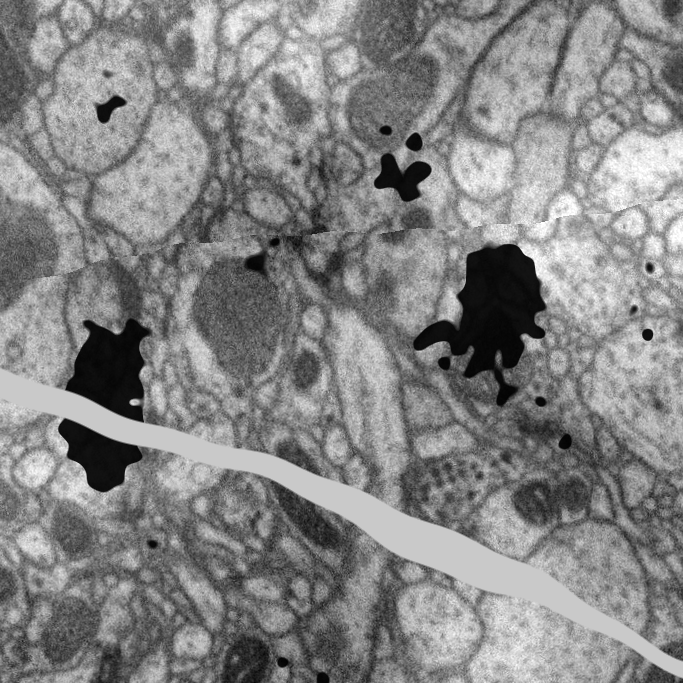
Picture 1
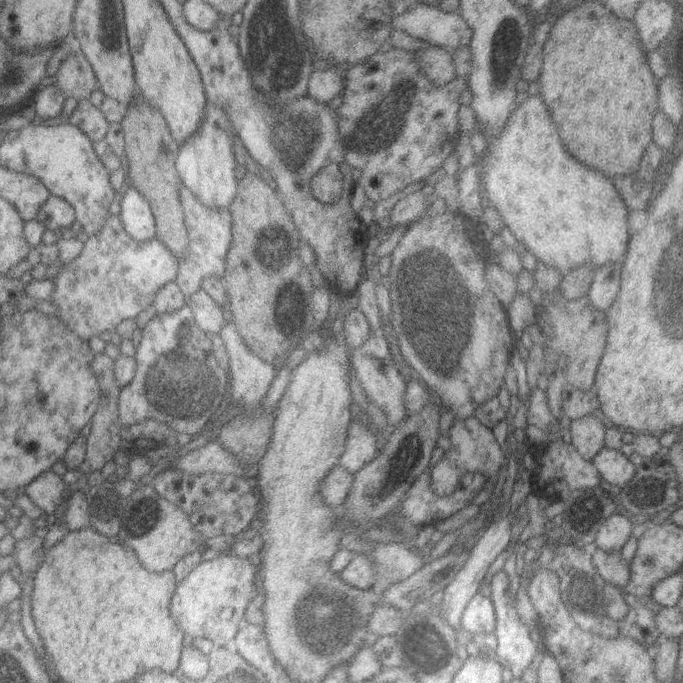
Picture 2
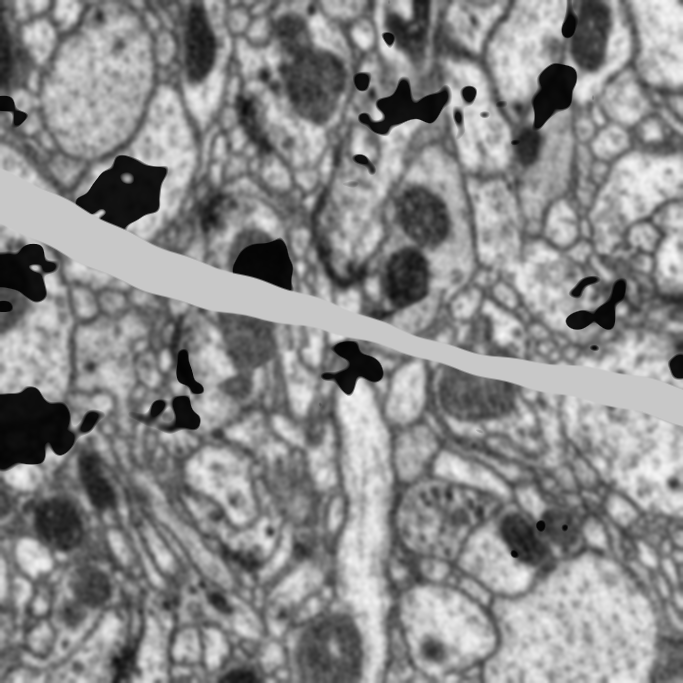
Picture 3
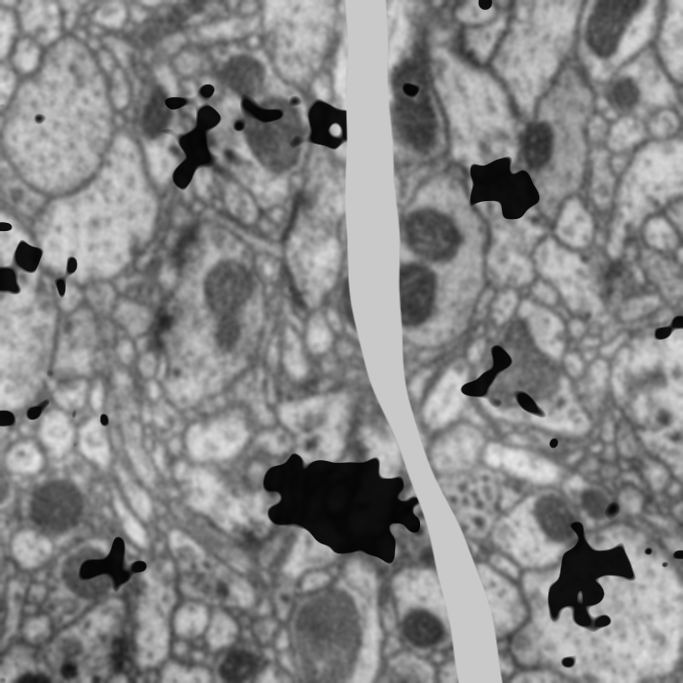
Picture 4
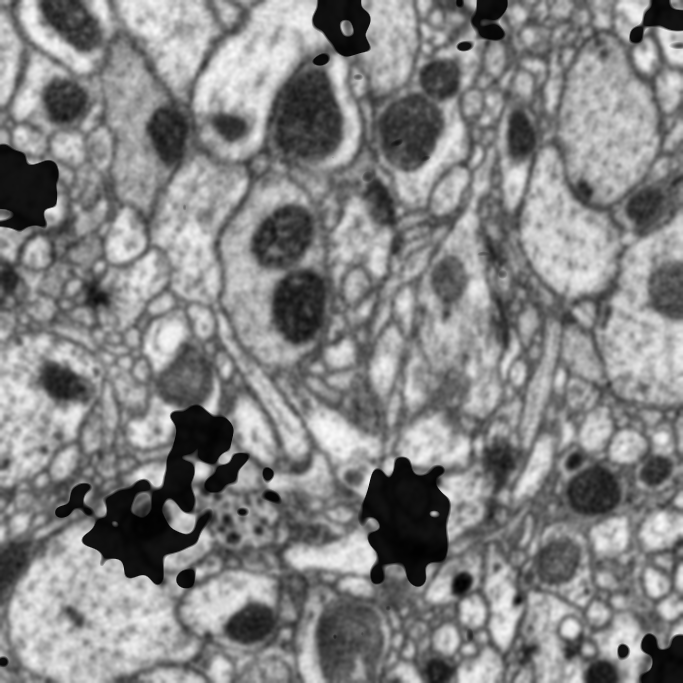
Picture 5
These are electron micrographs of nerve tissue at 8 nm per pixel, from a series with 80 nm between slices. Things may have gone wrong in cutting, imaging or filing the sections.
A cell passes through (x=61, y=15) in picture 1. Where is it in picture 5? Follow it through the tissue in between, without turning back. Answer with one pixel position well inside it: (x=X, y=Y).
(x=646, y=58)

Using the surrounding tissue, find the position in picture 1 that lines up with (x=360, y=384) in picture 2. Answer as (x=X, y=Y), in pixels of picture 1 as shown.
(x=330, y=378)

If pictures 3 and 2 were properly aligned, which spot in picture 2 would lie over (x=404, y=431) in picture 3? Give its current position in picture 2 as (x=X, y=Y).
(x=251, y=432)

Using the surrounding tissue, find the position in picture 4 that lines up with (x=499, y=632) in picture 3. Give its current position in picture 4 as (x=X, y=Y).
(x=526, y=605)

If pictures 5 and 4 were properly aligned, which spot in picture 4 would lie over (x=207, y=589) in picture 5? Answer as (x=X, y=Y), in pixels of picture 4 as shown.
(x=503, y=586)

